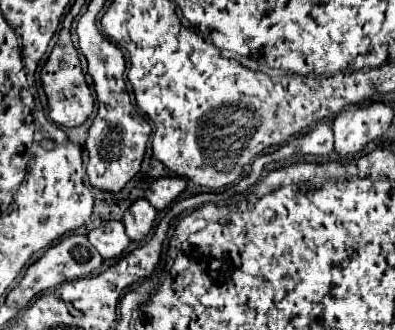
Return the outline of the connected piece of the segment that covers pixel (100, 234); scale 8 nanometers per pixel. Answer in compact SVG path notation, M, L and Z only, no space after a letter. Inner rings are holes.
M108 220L100 228L90 230L88 240L106 260L118 258L130 244L130 238L124 232L124 224L118 220Z

